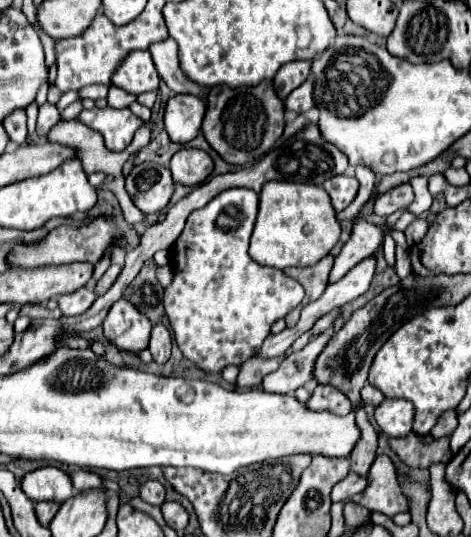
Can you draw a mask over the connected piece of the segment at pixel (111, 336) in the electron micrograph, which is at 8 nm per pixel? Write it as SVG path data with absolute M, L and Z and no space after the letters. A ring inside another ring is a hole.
M126 299L116 301L104 321L104 337L120 351L138 355L148 347L152 323Z

